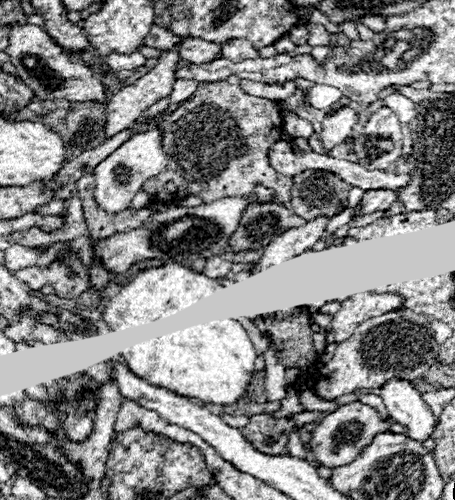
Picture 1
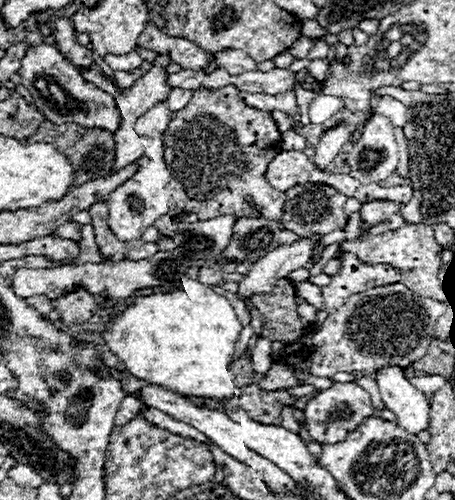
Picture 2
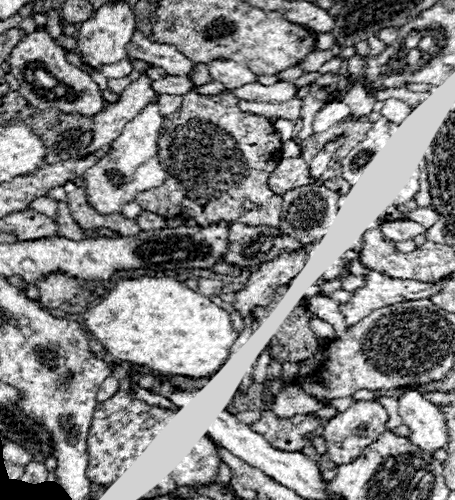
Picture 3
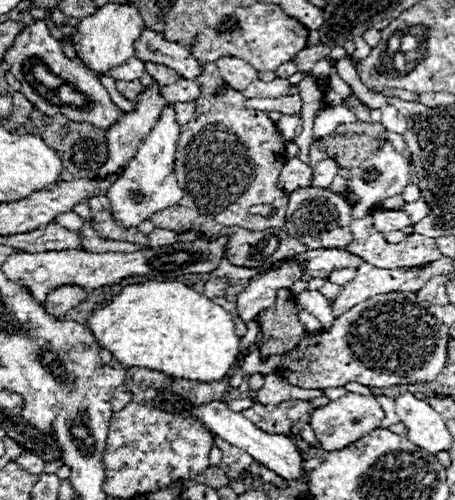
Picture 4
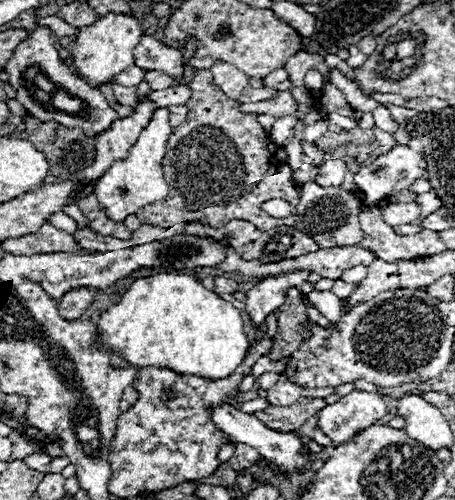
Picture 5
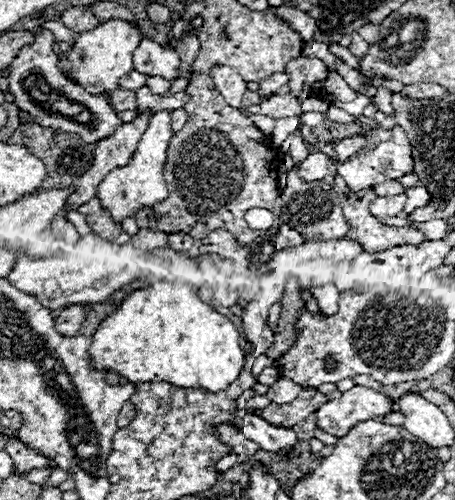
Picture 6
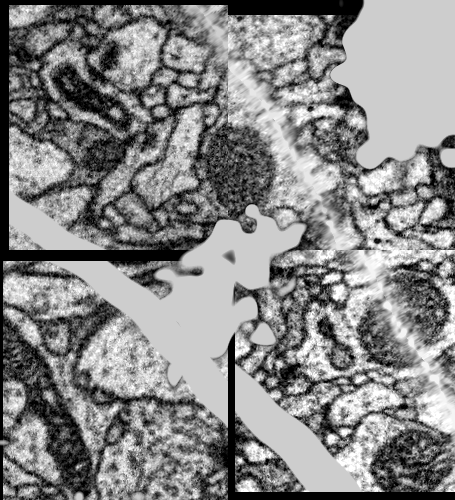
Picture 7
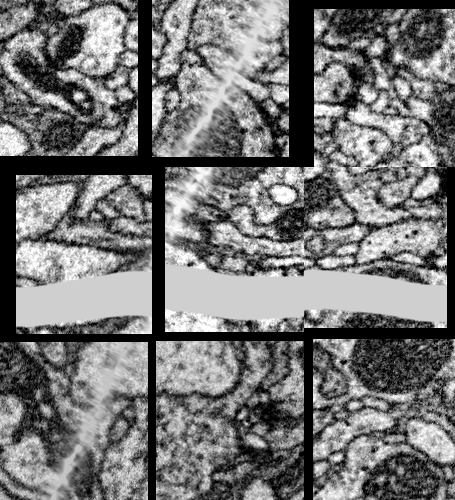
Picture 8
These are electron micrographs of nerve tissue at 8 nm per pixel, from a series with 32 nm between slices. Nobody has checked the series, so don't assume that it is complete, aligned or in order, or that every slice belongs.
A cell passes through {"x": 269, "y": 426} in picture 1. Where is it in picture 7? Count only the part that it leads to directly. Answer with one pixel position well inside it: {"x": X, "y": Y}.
{"x": 294, "y": 408}

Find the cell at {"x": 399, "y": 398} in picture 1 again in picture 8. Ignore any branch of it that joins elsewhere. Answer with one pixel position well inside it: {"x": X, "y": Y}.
{"x": 434, "y": 441}

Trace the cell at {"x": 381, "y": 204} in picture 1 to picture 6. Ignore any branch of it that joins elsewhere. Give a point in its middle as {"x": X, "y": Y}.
{"x": 386, "y": 207}

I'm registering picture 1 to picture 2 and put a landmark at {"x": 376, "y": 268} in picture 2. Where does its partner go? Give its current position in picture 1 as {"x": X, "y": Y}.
{"x": 386, "y": 293}

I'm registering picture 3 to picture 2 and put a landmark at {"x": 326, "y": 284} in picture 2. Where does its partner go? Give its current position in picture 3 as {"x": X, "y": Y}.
{"x": 343, "y": 299}

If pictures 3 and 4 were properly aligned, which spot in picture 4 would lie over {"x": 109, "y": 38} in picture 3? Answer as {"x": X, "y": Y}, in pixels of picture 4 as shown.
{"x": 114, "y": 35}

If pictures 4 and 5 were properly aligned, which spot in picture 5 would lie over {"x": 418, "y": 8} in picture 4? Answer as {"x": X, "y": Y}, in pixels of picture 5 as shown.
{"x": 415, "y": 15}

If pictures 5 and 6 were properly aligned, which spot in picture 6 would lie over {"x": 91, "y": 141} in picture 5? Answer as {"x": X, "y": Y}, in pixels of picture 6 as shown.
{"x": 91, "y": 145}

